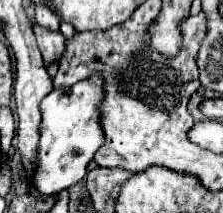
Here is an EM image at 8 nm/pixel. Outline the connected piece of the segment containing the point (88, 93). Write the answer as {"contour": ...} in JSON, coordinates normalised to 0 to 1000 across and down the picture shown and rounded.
{"contour":[[[426,333],[399,371],[372,371],[300,418],[238,418],[184,493],[184,653],[175,653],[175,765],[139,831],[148,869],[220,915],[354,859],[390,822],[390,775],[471,671],[471,615],[453,587],[453,484],[471,474],[471,362]]]}

